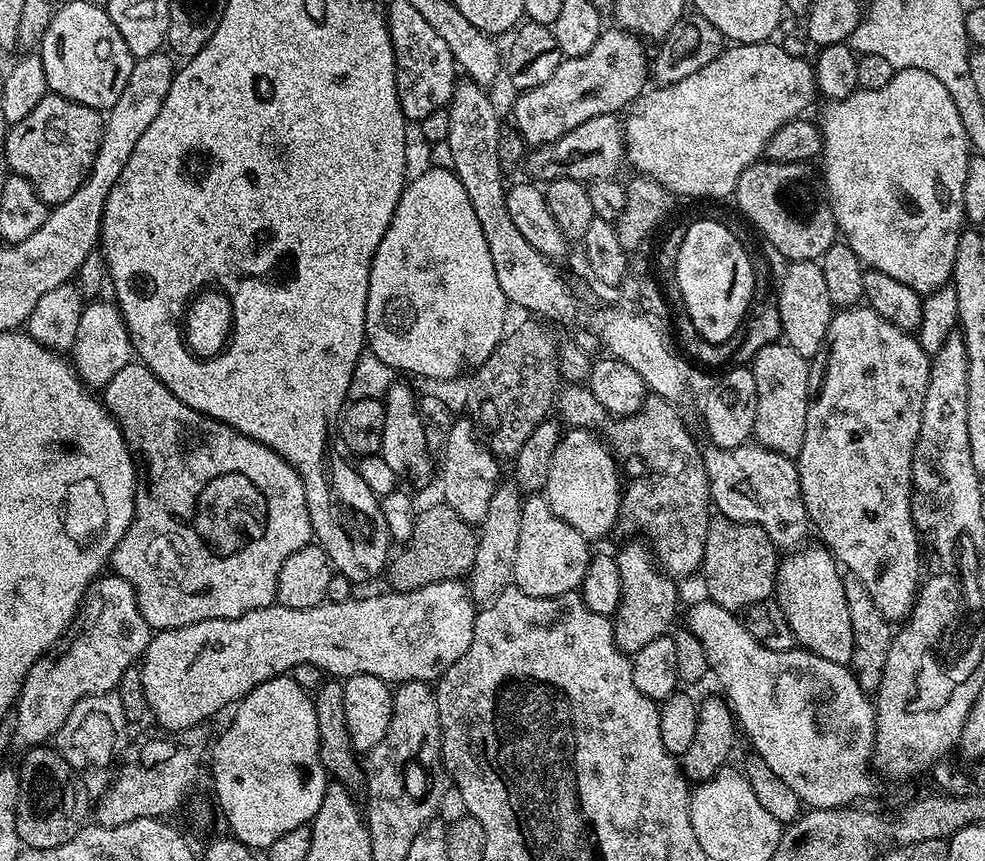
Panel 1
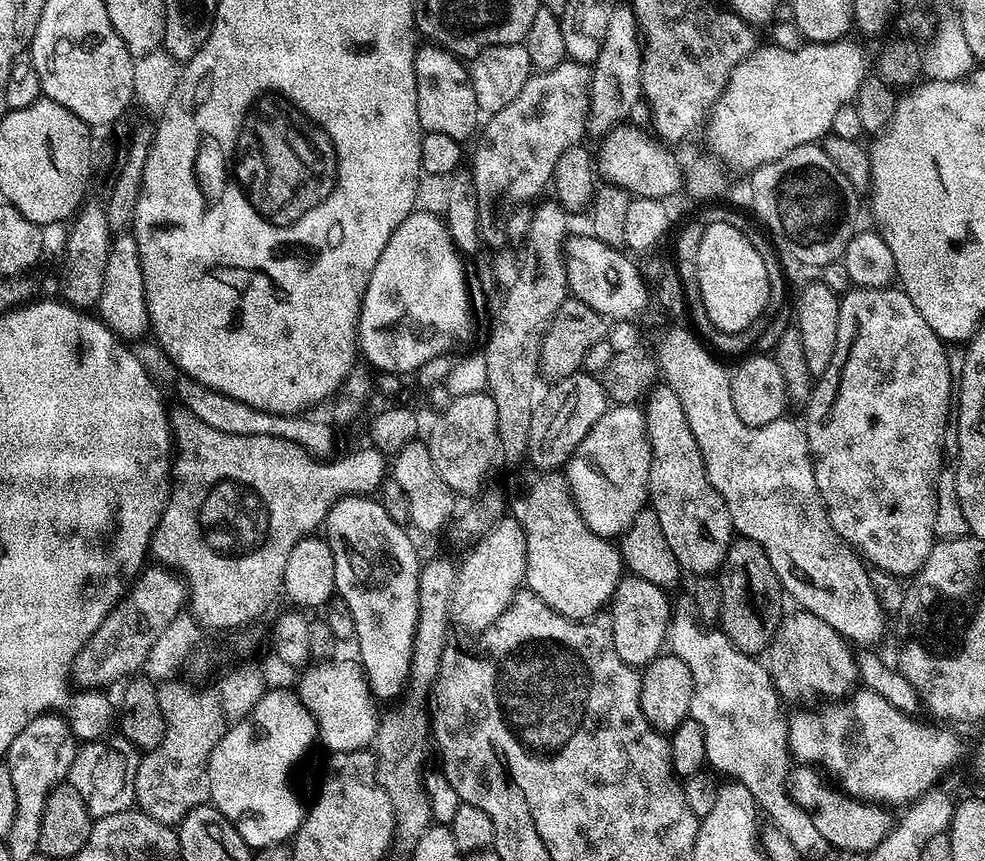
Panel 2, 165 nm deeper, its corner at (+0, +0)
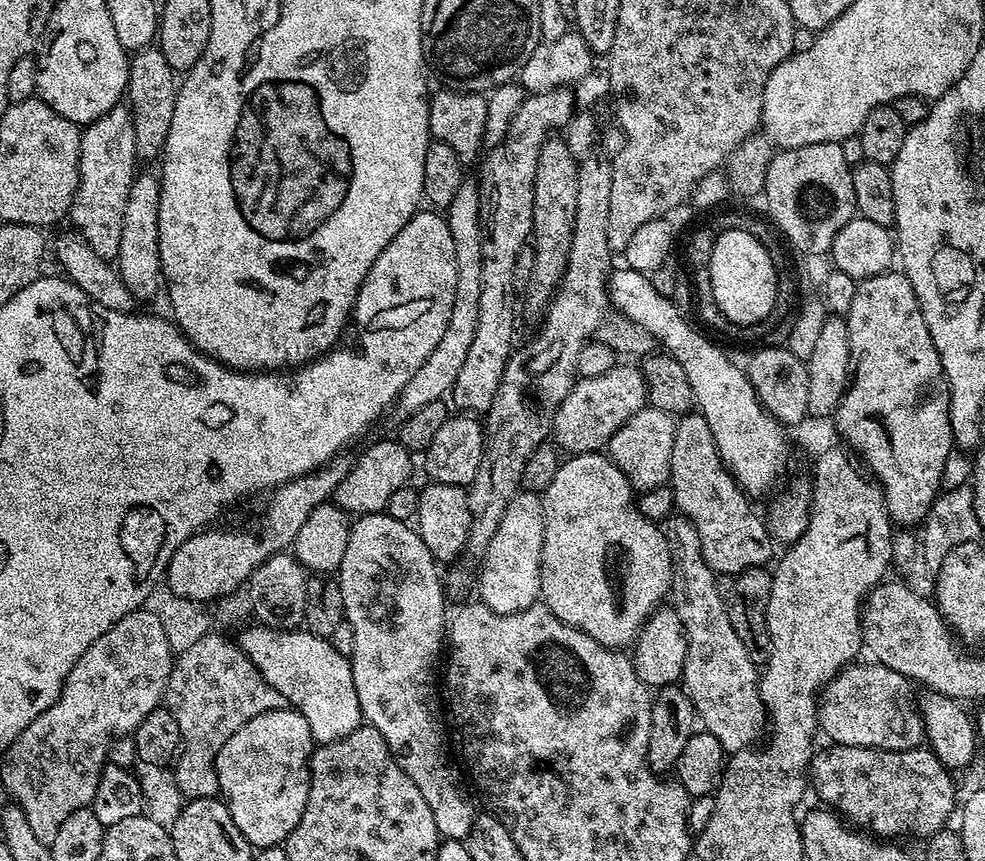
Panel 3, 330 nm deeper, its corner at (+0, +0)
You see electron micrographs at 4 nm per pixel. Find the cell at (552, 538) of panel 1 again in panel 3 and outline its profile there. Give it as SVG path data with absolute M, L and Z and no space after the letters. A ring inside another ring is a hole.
M578 452L569 455L559 465L554 478L550 480L547 489L542 493L544 506L544 537L542 538L542 554L540 555L540 595L542 602L562 622L574 626L585 632L590 638L594 638L602 646L624 650L640 635L640 628L648 621L649 616L665 603L672 587L672 563L670 562L670 550L664 537L661 525L646 519L637 508L634 499L634 489L628 483L616 464L607 455L600 452Z

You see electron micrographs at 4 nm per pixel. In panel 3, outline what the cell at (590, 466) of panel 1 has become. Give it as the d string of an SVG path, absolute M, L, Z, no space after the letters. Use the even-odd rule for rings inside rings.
M645 406L608 439L606 452L633 489L643 493L652 488L663 488L670 480L670 458L674 454L675 433L673 413Z

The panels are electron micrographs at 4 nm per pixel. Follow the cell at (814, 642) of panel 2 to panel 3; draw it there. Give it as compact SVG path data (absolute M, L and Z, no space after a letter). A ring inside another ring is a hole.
M853 662L825 684L818 697L816 723L833 745L876 748L879 752L905 752L922 744L922 721L917 705L908 697L909 681L885 664Z

